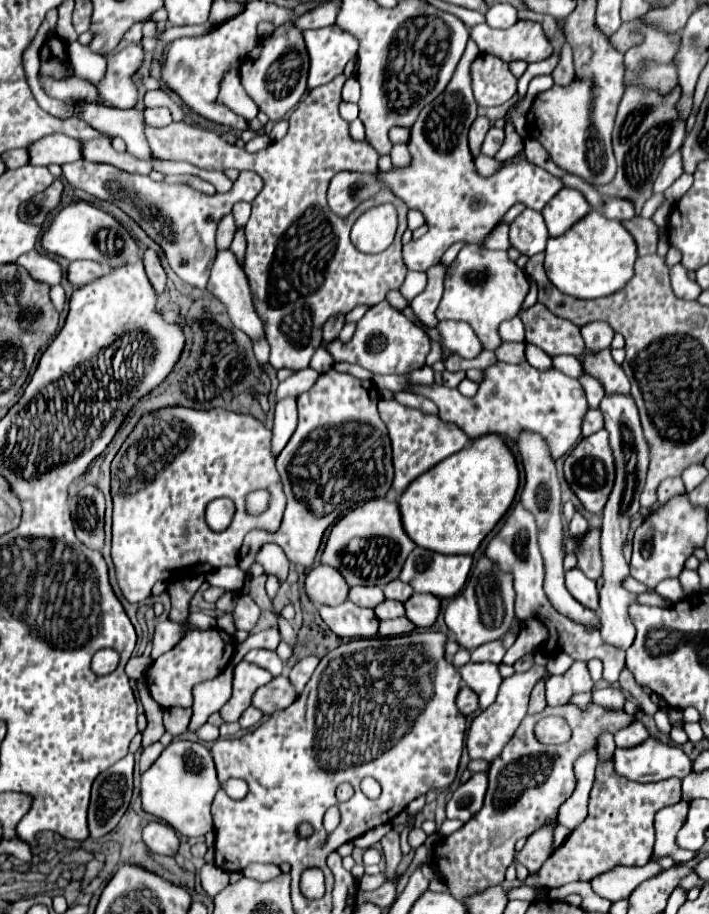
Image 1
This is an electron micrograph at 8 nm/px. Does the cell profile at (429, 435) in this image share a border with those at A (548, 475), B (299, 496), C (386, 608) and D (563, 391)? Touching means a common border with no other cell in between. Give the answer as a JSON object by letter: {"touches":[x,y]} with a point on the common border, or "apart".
{"A":"apart","B":{"touches":[390,442]},"C":"apart","D":{"touches":[455,424]}}

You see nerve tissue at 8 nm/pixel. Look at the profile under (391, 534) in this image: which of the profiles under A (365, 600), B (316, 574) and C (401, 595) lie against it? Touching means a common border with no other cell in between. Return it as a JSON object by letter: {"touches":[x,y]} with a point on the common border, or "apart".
{"A":{"touches":[366,585]},"B":{"touches":[336,571]},"C":{"touches":[389,582]}}

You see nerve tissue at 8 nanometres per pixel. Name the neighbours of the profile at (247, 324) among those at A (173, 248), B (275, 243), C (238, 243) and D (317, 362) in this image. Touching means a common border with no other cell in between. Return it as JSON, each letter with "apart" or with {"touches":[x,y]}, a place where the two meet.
{"A":{"touches":[210,269]},"B":{"touches":[253,302]},"C":{"touches":[236,258]},"D":"apart"}

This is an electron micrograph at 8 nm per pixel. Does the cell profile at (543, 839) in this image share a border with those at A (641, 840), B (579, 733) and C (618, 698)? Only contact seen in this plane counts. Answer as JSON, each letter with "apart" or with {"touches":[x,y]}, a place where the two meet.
{"A":{"touches":[542,864]},"B":{"touches":[538,828]},"C":"apart"}

